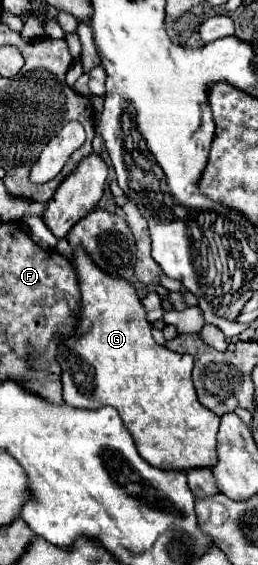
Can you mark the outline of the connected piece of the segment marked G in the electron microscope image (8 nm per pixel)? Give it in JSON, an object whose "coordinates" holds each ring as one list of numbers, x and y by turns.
{"coordinates":[[76,248,76,250,74,250,70,262,72,262,72,268,76,270,76,274,78,274,78,288,80,288,82,300,80,300,80,314,76,316,76,326,74,326,74,330,72,330,68,336,60,338,60,344,58,344,58,356,56,356,56,360,58,360,60,368,62,368,64,402,70,404,70,406,76,406,76,408,78,408,78,406,80,406,80,408,100,408,100,406,106,406,106,404,114,406,114,408,118,410,118,414,120,414,120,418,122,418,126,430,132,434,138,454,140,454,148,464,152,464,152,466,156,466,156,468,160,468,160,470,190,470,190,468,202,468,202,466,210,468,210,466,214,466,214,464,216,464,216,434,218,434,218,422,220,422,220,418,218,418,216,414,208,412,208,410,198,402,198,398,196,398,196,390,194,390,192,378,190,378,192,364,194,364,192,356,172,352,172,350,168,350,166,346,160,346,160,344,154,342,154,338,152,338,152,324,146,320,146,310,144,310,144,306,142,306,142,302,140,302,140,298,138,298,138,294,136,294,136,288,134,288,128,280,124,280,124,278,114,278,114,276,110,276,110,274,104,274,104,272,92,262,92,258,88,258,86,250,82,250,82,248]]}

